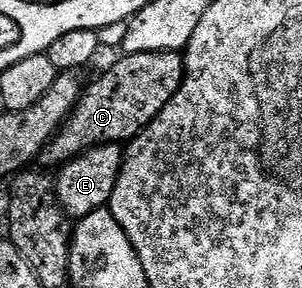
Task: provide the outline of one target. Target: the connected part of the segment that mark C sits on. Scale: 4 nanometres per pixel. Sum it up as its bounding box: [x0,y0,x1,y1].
[40,51,184,169]

